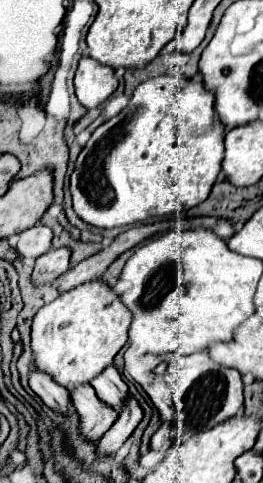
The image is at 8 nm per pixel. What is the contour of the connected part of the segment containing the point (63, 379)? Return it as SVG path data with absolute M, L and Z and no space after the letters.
M104 278L80 284L78 288L62 292L34 316L34 360L44 368L44 372L52 372L52 376L56 376L56 380L66 388L88 384L108 364L112 364L112 358L126 344L130 322L132 312L122 304L120 296L104 282Z

